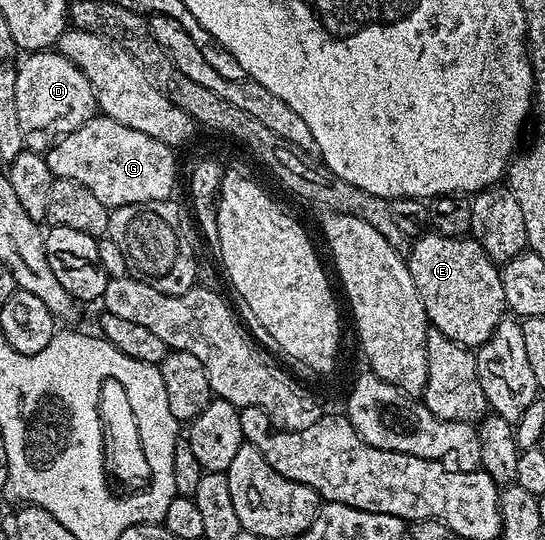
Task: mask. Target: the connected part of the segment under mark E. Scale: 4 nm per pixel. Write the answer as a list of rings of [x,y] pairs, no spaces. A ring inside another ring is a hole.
[[[429,231],[427,234],[419,237],[413,243],[412,253],[406,257],[406,263],[410,270],[410,278],[414,278],[414,286],[418,290],[418,294],[422,298],[422,306],[428,309],[428,322],[435,331],[440,332],[446,338],[450,338],[453,342],[461,344],[464,348],[477,349],[481,344],[485,344],[490,338],[490,334],[494,334],[494,330],[500,325],[500,321],[506,316],[506,294],[503,293],[503,278],[501,269],[498,264],[490,259],[486,250],[479,245],[473,238],[468,236],[442,236],[438,232]]]

